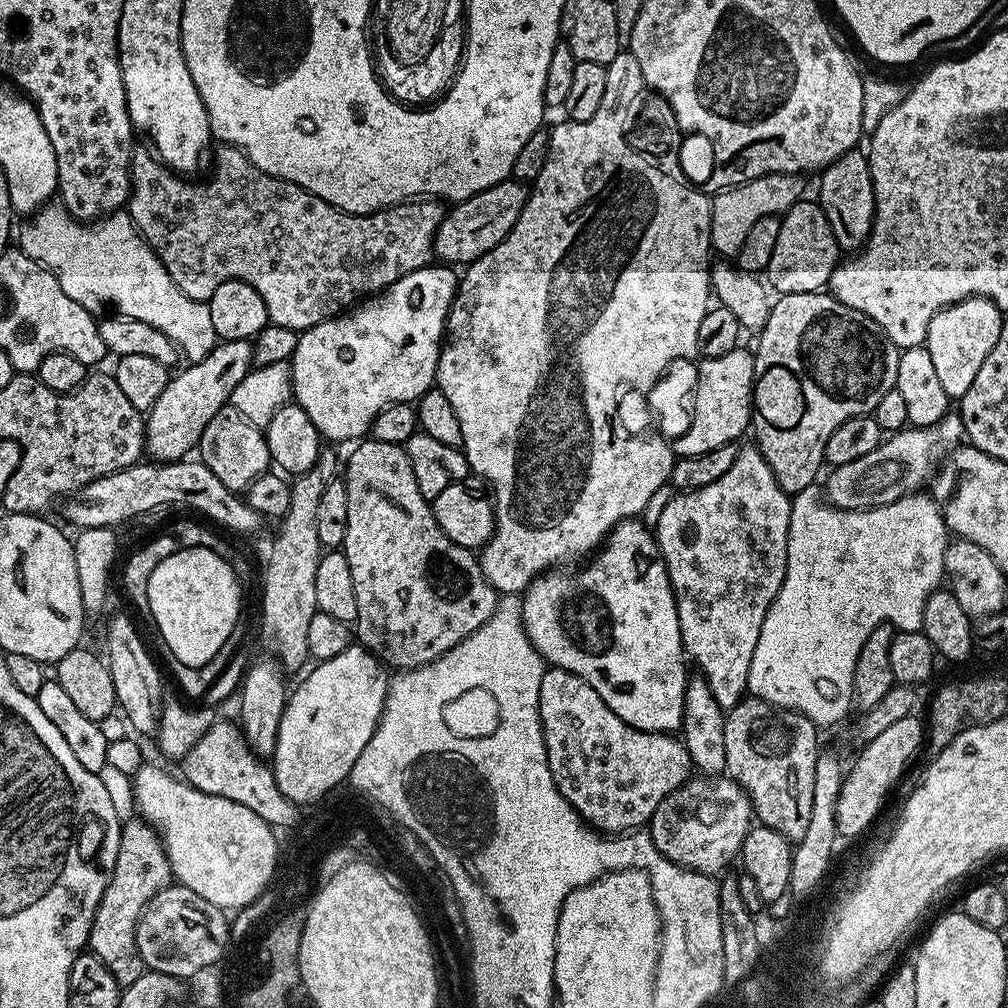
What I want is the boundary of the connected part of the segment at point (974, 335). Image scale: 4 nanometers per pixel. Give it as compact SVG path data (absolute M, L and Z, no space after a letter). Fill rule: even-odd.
M971 296L934 314L926 347L934 361L938 382L950 398L962 397L970 390L978 370L982 370L982 362L986 362L990 350L994 350L994 342L998 342L998 334L1002 334L1005 323L1005 313L985 296Z

